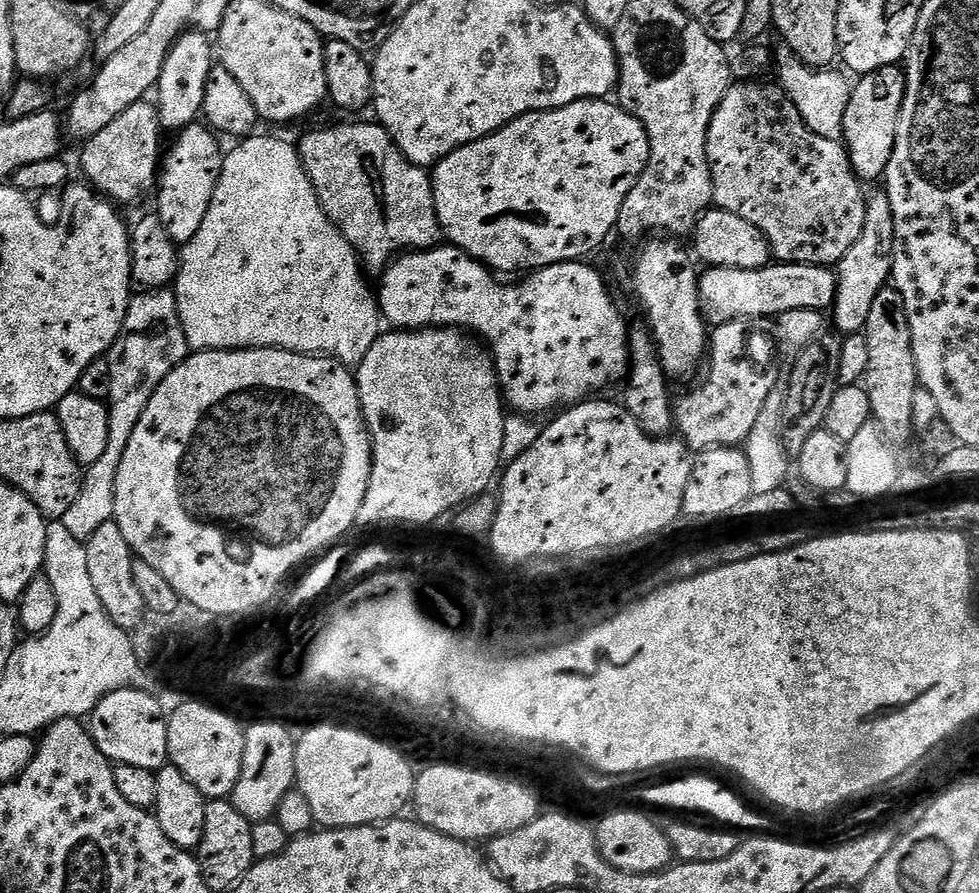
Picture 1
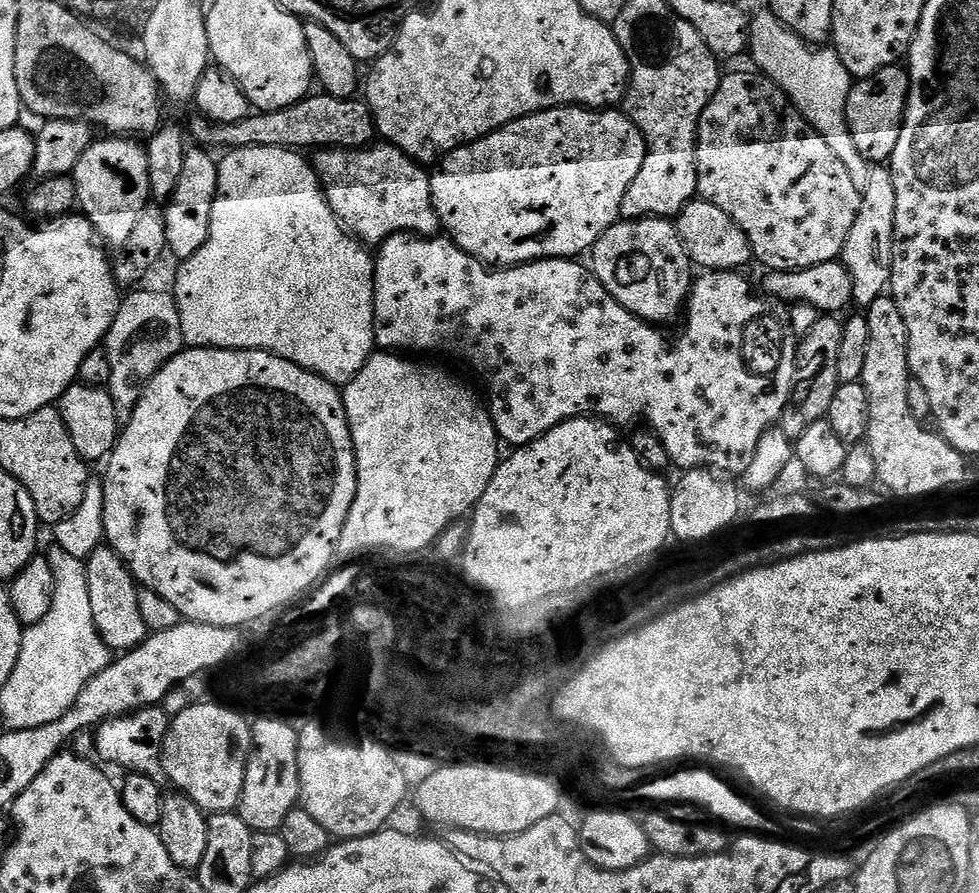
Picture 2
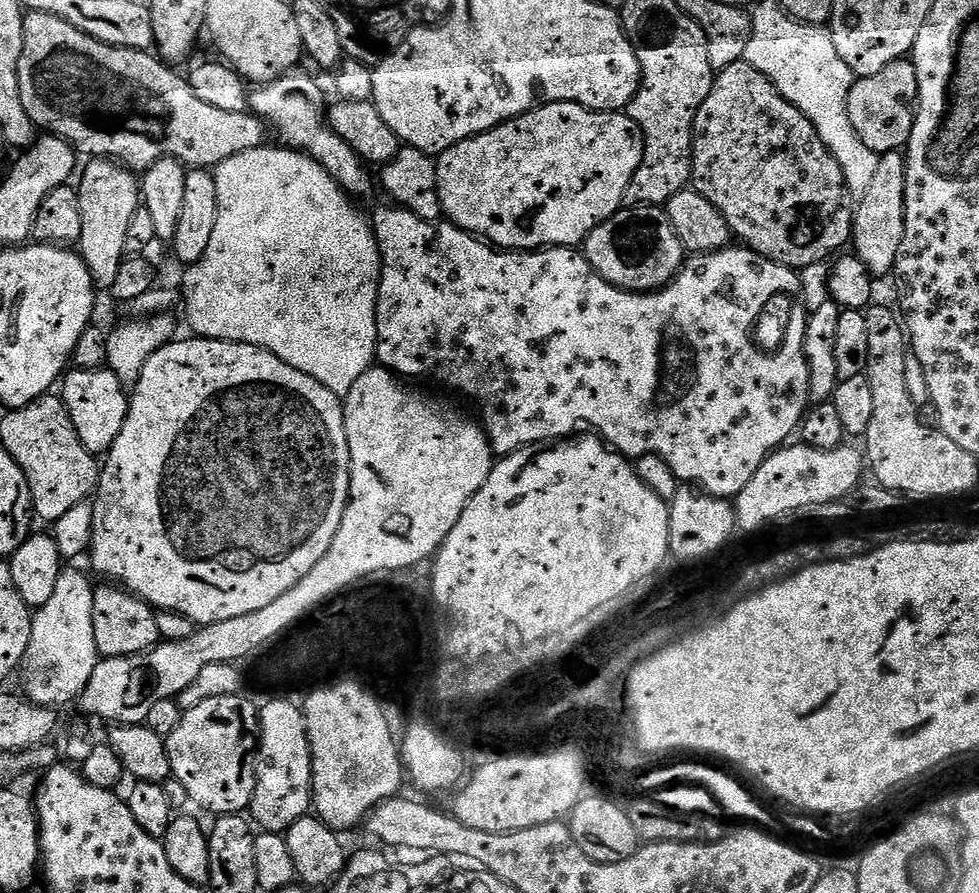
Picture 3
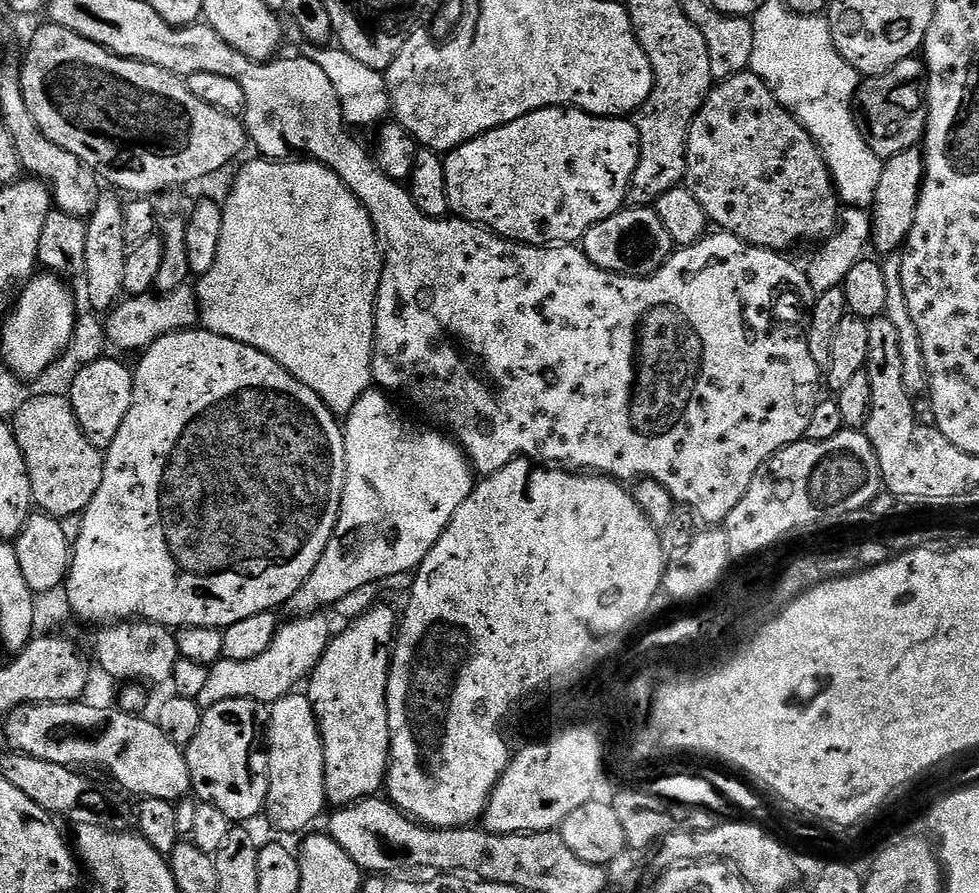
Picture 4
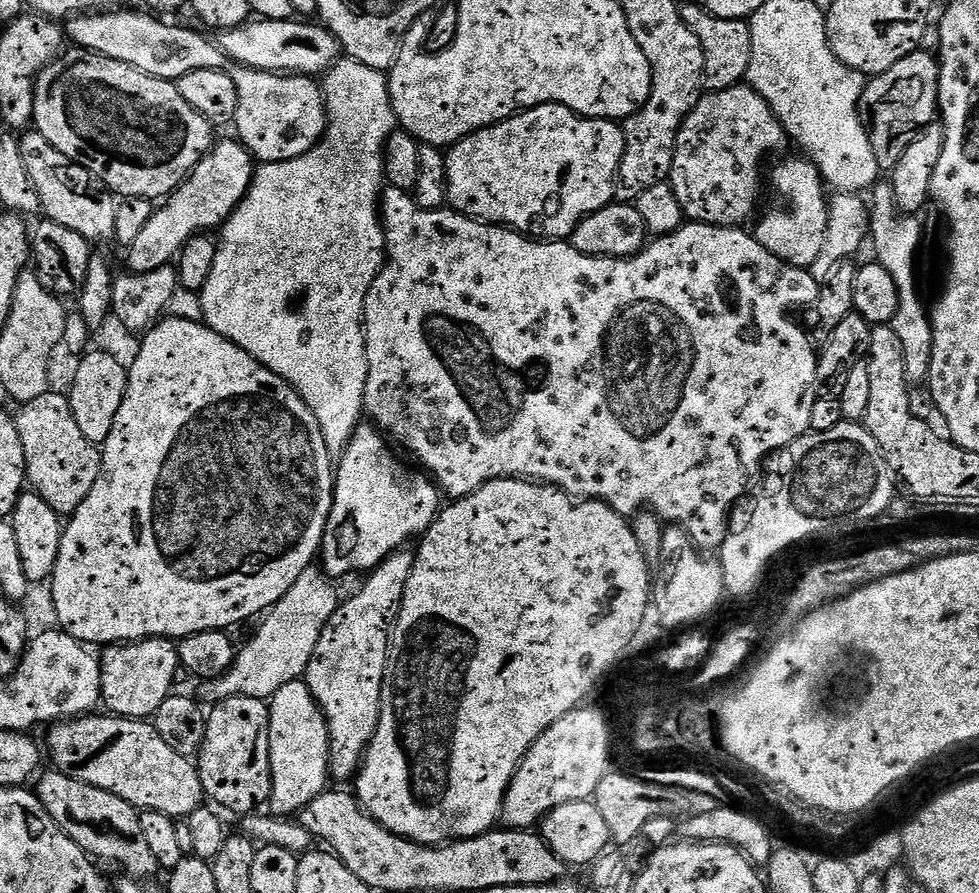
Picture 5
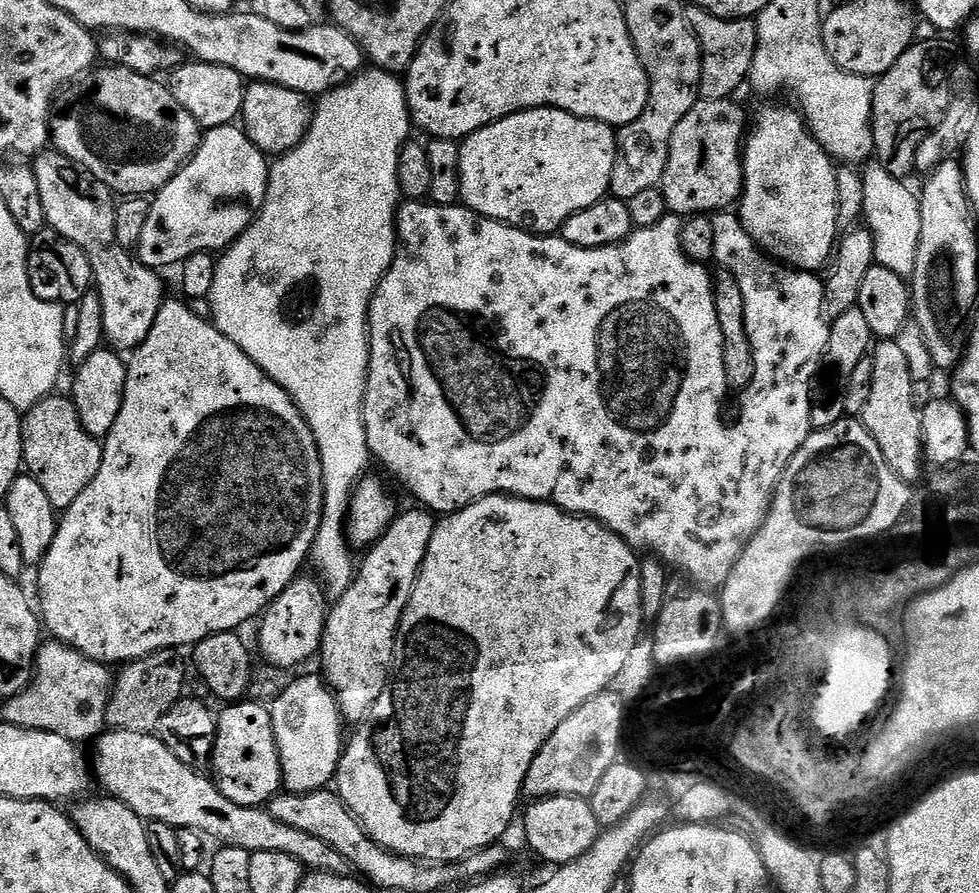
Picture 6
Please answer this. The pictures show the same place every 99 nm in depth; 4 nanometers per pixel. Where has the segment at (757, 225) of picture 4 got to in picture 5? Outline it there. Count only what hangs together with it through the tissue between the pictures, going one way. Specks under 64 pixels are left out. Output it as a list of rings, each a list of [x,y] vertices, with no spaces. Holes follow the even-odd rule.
[[[747,83],[701,96],[680,127],[674,150],[670,183],[681,213],[689,221],[715,224],[718,228],[744,226],[757,215],[764,159],[789,140],[766,98]]]

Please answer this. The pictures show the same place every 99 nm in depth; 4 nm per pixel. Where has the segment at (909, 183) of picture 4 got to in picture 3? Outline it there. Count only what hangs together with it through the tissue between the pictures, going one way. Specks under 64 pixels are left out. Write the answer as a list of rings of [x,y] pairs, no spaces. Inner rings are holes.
[[[903,151],[885,152],[876,162],[875,177],[854,208],[850,244],[866,270],[880,278],[893,275],[898,246],[902,246],[902,234],[906,234],[906,156]]]

